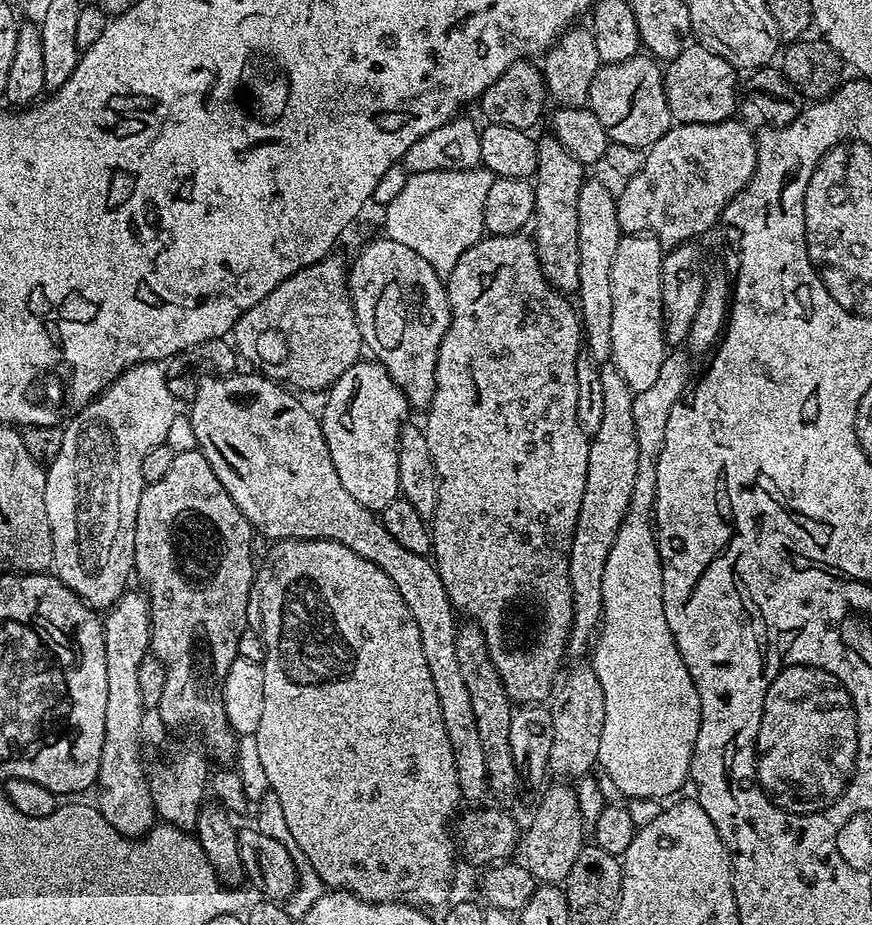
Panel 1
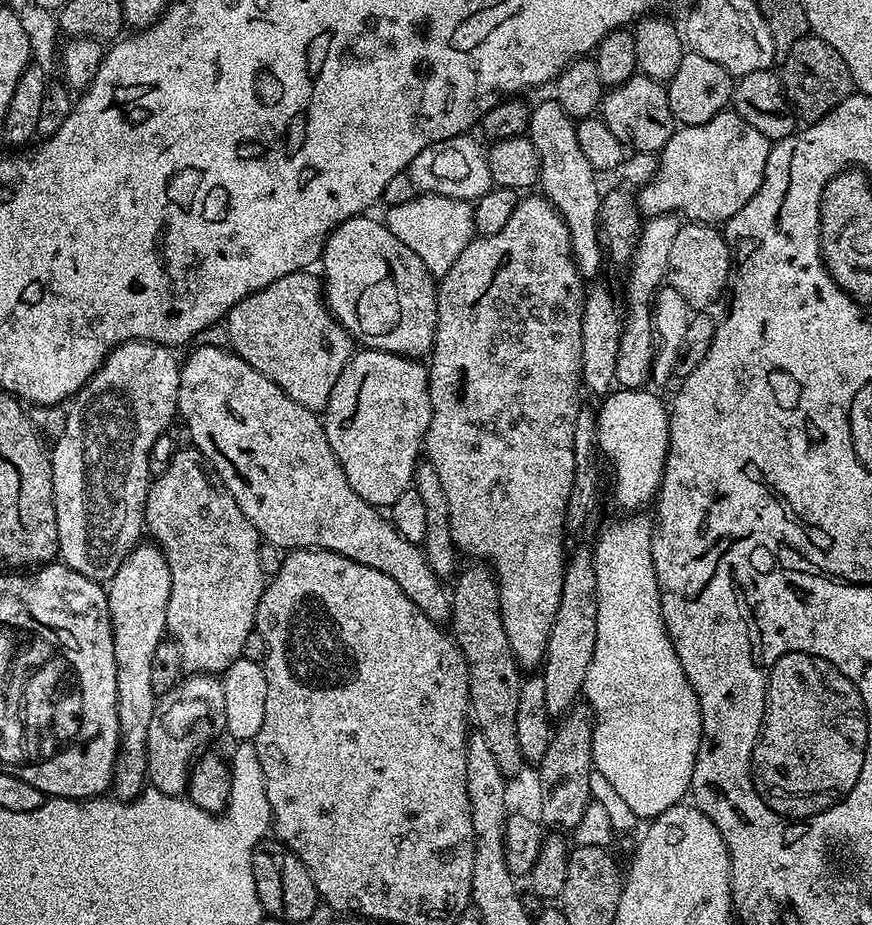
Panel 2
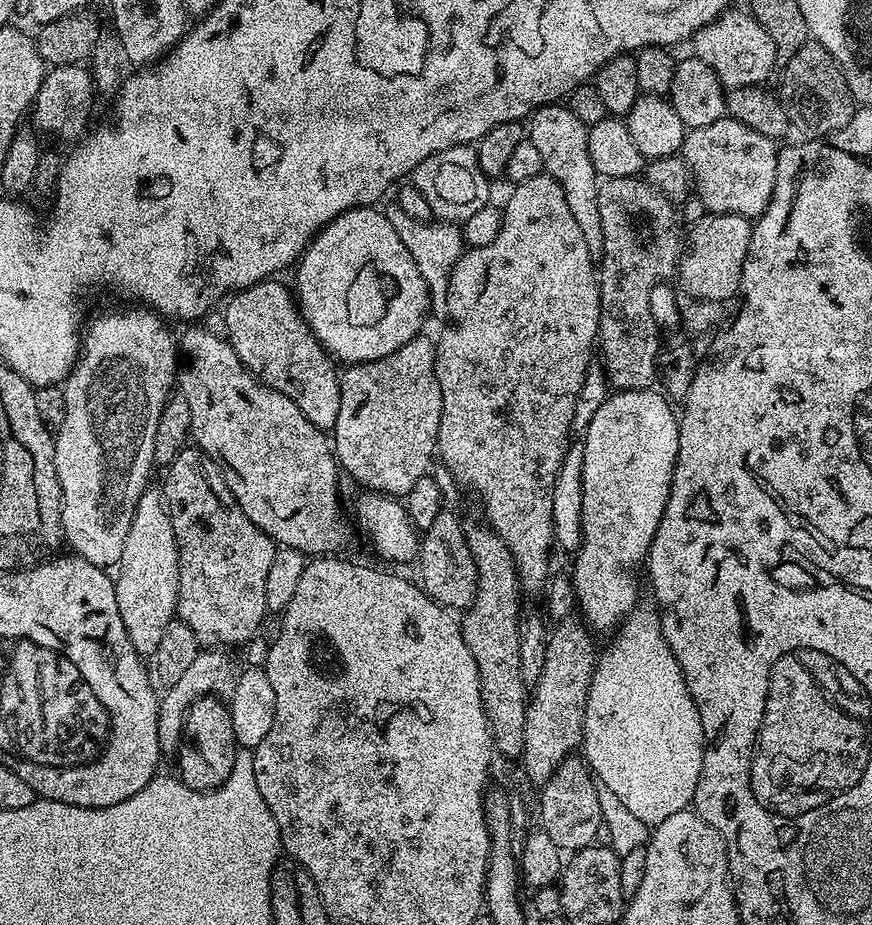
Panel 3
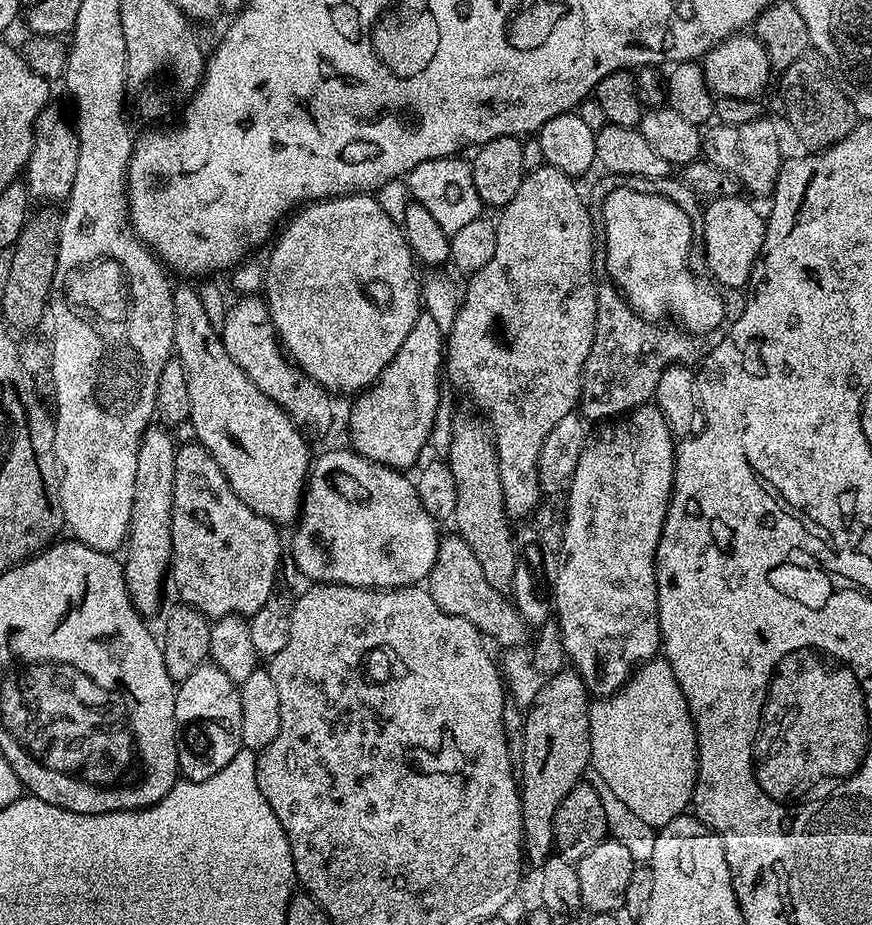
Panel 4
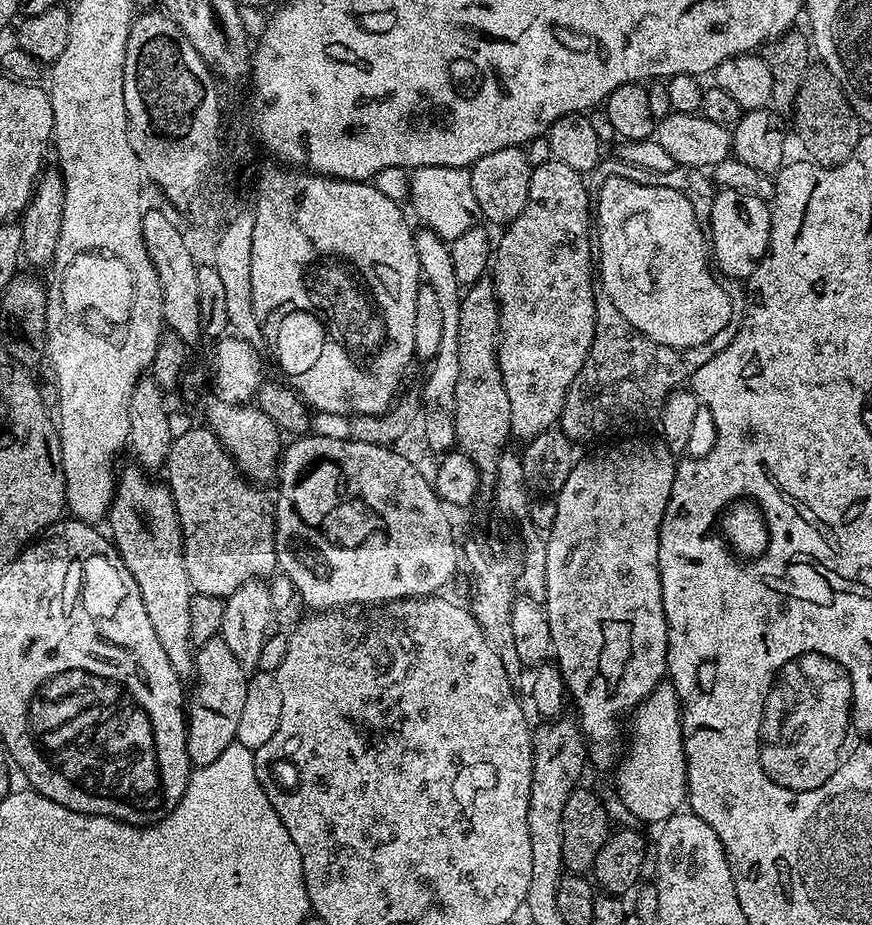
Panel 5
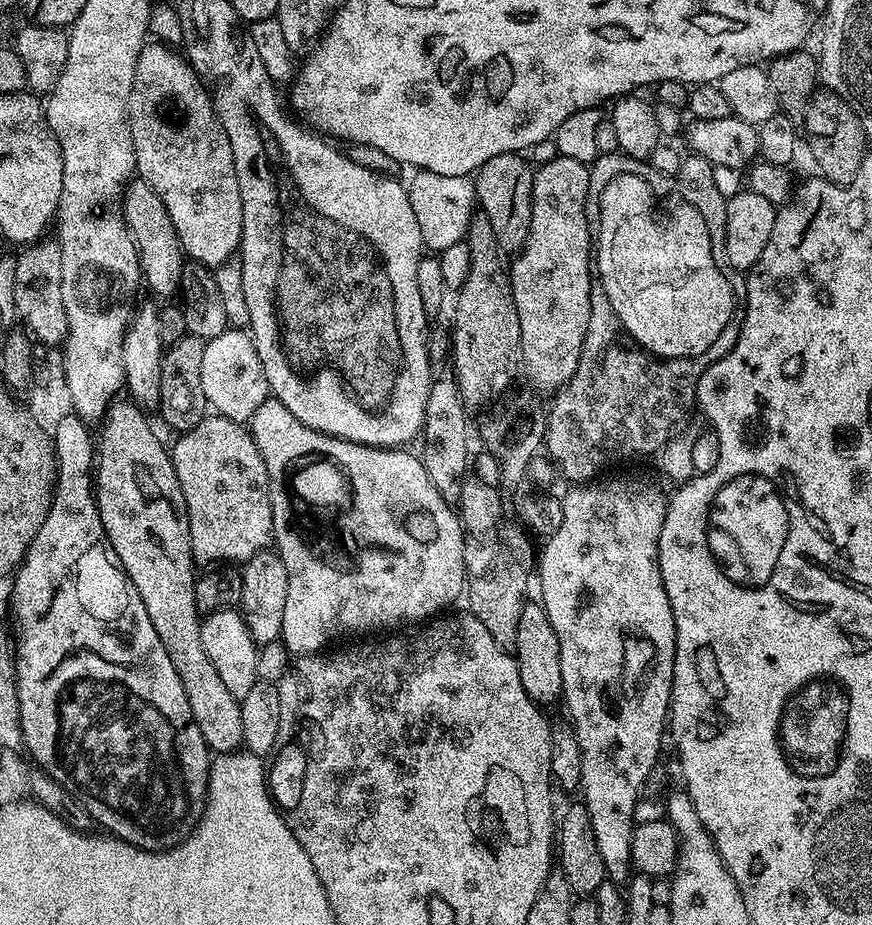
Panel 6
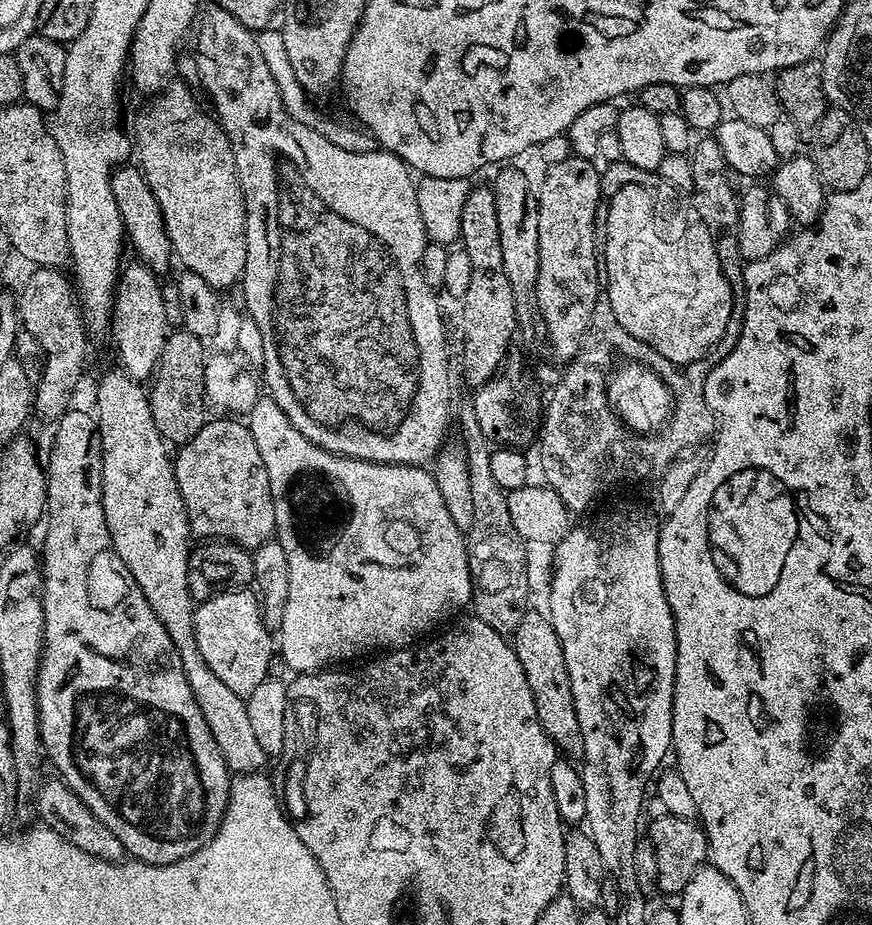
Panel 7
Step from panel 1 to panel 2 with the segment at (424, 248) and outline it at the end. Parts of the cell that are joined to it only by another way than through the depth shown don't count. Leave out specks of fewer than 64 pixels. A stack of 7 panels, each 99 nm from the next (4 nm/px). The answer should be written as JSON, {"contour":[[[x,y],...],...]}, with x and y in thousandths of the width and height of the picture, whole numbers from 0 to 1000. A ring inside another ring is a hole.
{"contour":[[[478,210],[470,217],[448,222],[444,226],[443,241],[447,253],[452,253],[456,262],[470,266],[470,270],[484,279],[484,288],[489,288],[498,301],[503,301],[521,288],[521,283],[525,283],[525,275],[530,275],[546,255],[541,227],[542,222],[536,216]]]}

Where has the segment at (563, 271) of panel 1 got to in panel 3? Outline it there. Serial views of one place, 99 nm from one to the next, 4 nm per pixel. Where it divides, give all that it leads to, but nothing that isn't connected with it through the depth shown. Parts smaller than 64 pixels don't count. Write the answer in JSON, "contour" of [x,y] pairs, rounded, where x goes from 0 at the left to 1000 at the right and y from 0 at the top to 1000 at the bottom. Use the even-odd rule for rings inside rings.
{"contour":[[[647,110],[623,112],[603,130],[604,150],[610,151],[617,166],[622,166],[624,186],[644,201],[654,231],[658,231],[658,240],[663,240],[667,248],[667,257],[672,257],[672,270],[677,270],[681,279],[687,279],[692,274],[690,241],[686,229],[688,200],[674,161],[674,139],[675,135],[669,134],[663,123],[658,123]]]}

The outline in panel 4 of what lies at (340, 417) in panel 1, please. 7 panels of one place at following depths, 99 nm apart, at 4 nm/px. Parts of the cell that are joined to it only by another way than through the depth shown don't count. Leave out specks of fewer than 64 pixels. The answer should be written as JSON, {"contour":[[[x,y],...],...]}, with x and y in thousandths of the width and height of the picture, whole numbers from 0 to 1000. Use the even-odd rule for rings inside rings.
{"contour":[[[483,336],[466,370],[456,374],[456,383],[452,383],[448,391],[404,437],[404,455],[399,458],[400,465],[404,466],[401,477],[404,488],[435,502],[444,502],[447,506],[468,508],[468,505],[481,495],[482,488],[490,482],[491,470],[500,458],[500,444],[505,441],[505,406],[507,411],[507,395],[510,389],[511,361],[502,355],[491,337]]]}

